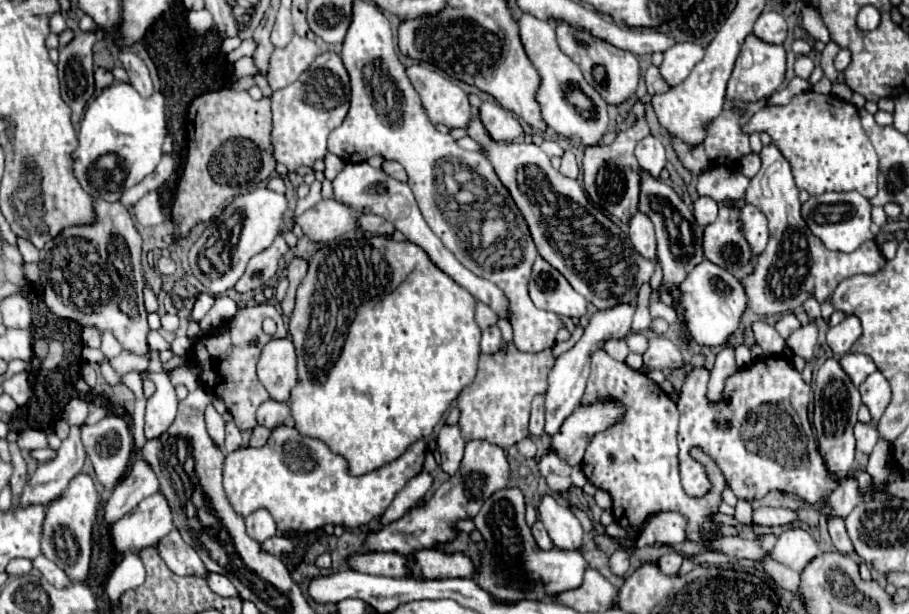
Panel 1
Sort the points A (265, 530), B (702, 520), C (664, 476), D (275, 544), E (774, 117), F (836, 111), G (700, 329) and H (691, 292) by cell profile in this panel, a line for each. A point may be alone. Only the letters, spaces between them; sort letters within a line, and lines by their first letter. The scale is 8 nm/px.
A
B C
D
E F
G H

